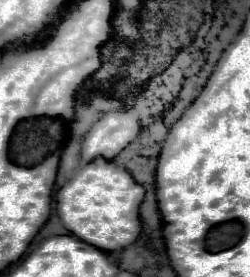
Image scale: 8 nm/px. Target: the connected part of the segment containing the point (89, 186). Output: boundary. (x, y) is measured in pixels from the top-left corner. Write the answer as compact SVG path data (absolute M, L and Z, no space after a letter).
M98 157L92 163L84 165L78 175L56 193L56 211L60 221L72 235L100 251L112 253L134 243L134 239L138 237L138 207L142 197L144 189L134 183L126 169Z

